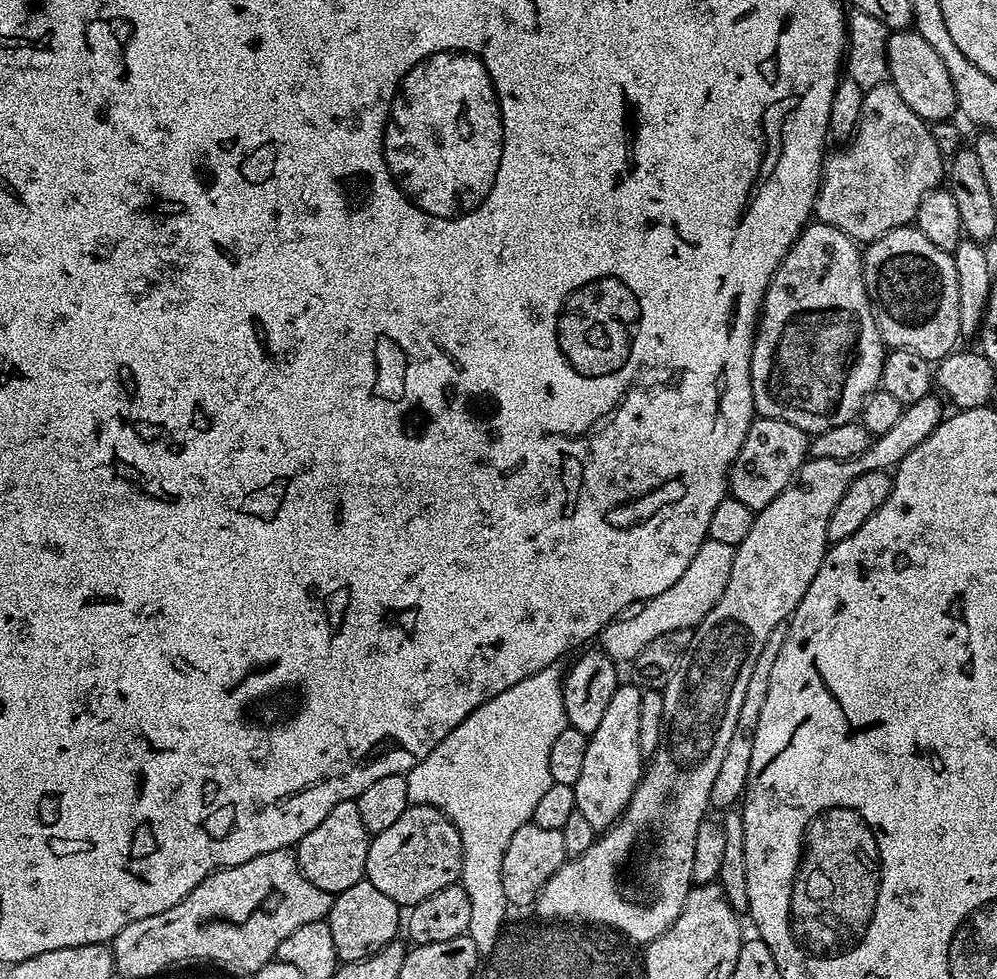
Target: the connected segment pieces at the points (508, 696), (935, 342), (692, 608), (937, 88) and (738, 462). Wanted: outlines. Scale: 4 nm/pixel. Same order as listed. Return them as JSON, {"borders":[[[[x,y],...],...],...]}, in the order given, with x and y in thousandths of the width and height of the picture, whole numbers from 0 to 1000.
{"borders":[[[[555,680],[540,684],[540,688],[536,688],[532,693],[524,693],[524,697],[512,701],[512,705],[491,713],[486,719],[476,723],[466,735],[459,737],[459,742],[455,742],[455,746],[451,746],[451,750],[447,750],[447,754],[443,754],[443,758],[439,758],[439,762],[435,762],[435,766],[431,766],[431,770],[427,770],[427,774],[423,774],[423,778],[419,778],[419,782],[415,782],[407,790],[410,822],[426,821],[432,825],[438,825],[459,848],[459,856],[463,856],[465,879],[463,880],[460,902],[465,904],[467,913],[471,913],[471,946],[468,955],[472,956],[474,962],[480,966],[482,973],[485,974],[492,973],[493,969],[496,968],[498,960],[504,955],[502,947],[506,944],[506,935],[512,931],[511,921],[504,909],[504,876],[508,876],[508,864],[512,864],[512,856],[516,856],[516,852],[520,852],[524,843],[533,839],[536,823],[540,823],[544,811],[548,811],[548,807],[552,807],[555,800],[552,795],[552,762],[556,762],[556,754],[560,754],[560,750],[564,750],[564,746],[570,743],[568,721],[566,720],[566,693],[563,683],[560,683],[561,681]]],[[[908,231],[905,233],[894,233],[892,237],[885,239],[885,243],[874,246],[866,254],[865,265],[871,306],[875,309],[875,320],[879,326],[883,344],[887,346],[888,352],[892,356],[908,355],[909,358],[917,358],[917,362],[925,362],[925,366],[929,366],[932,370],[942,370],[960,354],[959,347],[962,348],[964,346],[963,330],[961,329],[961,276],[955,267],[955,258],[941,255],[941,251],[937,251],[937,247],[933,247],[933,243],[929,243],[929,239],[922,237],[918,231]]],[[[707,552],[701,559],[700,566],[696,566],[696,574],[688,578],[688,586],[684,586],[684,590],[680,590],[676,599],[664,603],[664,607],[656,611],[647,613],[644,624],[638,630],[623,628],[608,638],[604,647],[606,669],[619,676],[625,676],[625,674],[634,676],[660,649],[671,648],[676,644],[697,642],[724,609],[728,596],[731,594],[736,564],[735,557]]],[[[899,31],[892,36],[889,47],[891,56],[890,81],[901,92],[905,104],[917,112],[928,125],[954,124],[960,117],[957,84],[953,84],[953,72],[941,59],[941,54],[932,47],[918,31]]],[[[767,425],[755,428],[748,439],[744,460],[736,468],[733,480],[730,481],[730,501],[733,507],[744,517],[761,521],[767,519],[798,486],[806,471],[812,466],[812,445],[792,431]]]]}

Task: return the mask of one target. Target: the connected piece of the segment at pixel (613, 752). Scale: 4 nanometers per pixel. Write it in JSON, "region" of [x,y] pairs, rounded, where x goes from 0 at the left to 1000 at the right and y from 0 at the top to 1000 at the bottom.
{"region":[[[623,698],[608,721],[608,730],[600,746],[590,753],[584,791],[580,791],[578,827],[583,829],[599,852],[605,852],[622,837],[636,807],[646,792],[648,773],[640,766],[640,724],[644,722],[644,706],[634,699]]]}

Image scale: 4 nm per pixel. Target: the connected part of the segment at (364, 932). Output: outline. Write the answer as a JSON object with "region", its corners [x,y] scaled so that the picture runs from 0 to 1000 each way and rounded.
{"region":[[[366,897],[351,905],[351,909],[336,912],[327,939],[335,957],[338,982],[366,981],[398,959],[397,951],[403,948],[403,927]]]}

